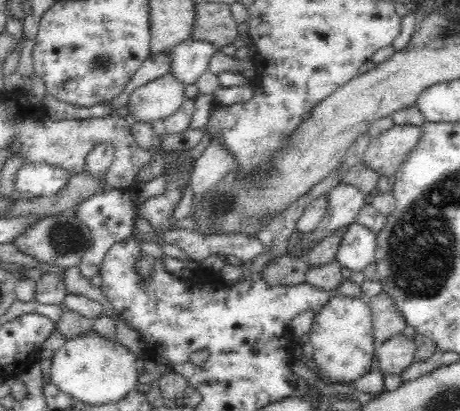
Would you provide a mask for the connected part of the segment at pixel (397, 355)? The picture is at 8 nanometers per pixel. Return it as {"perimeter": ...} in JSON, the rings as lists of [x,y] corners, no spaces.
{"perimeter":[[[404,334],[393,335],[381,347],[374,349],[382,373],[397,375],[415,361],[416,346]]]}

